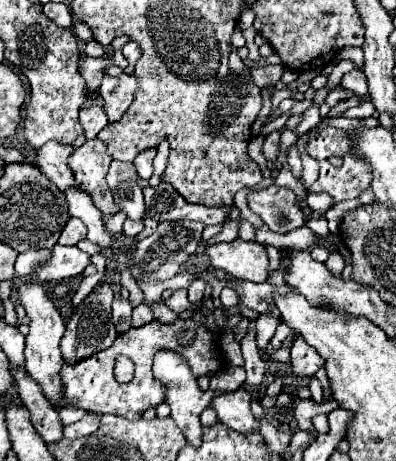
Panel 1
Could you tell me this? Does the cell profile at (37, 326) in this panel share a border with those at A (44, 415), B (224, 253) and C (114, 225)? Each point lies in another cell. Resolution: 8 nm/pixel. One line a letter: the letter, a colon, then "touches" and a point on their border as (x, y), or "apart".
A: touches (40, 388)
B: apart
C: apart

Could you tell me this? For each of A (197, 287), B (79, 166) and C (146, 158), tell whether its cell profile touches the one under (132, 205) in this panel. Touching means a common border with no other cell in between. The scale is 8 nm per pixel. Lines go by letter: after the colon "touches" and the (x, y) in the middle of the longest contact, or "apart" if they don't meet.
A: apart
B: touches (109, 187)
C: touches (135, 169)

